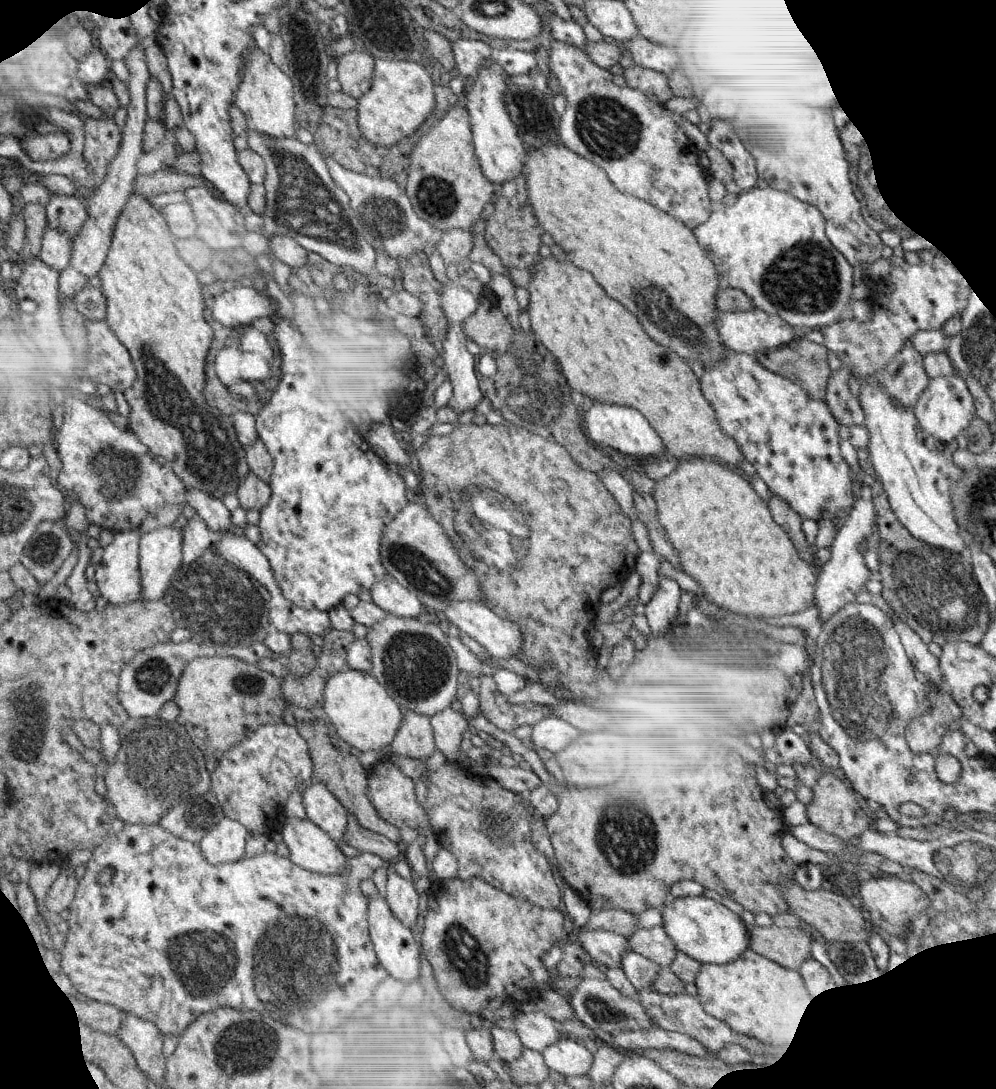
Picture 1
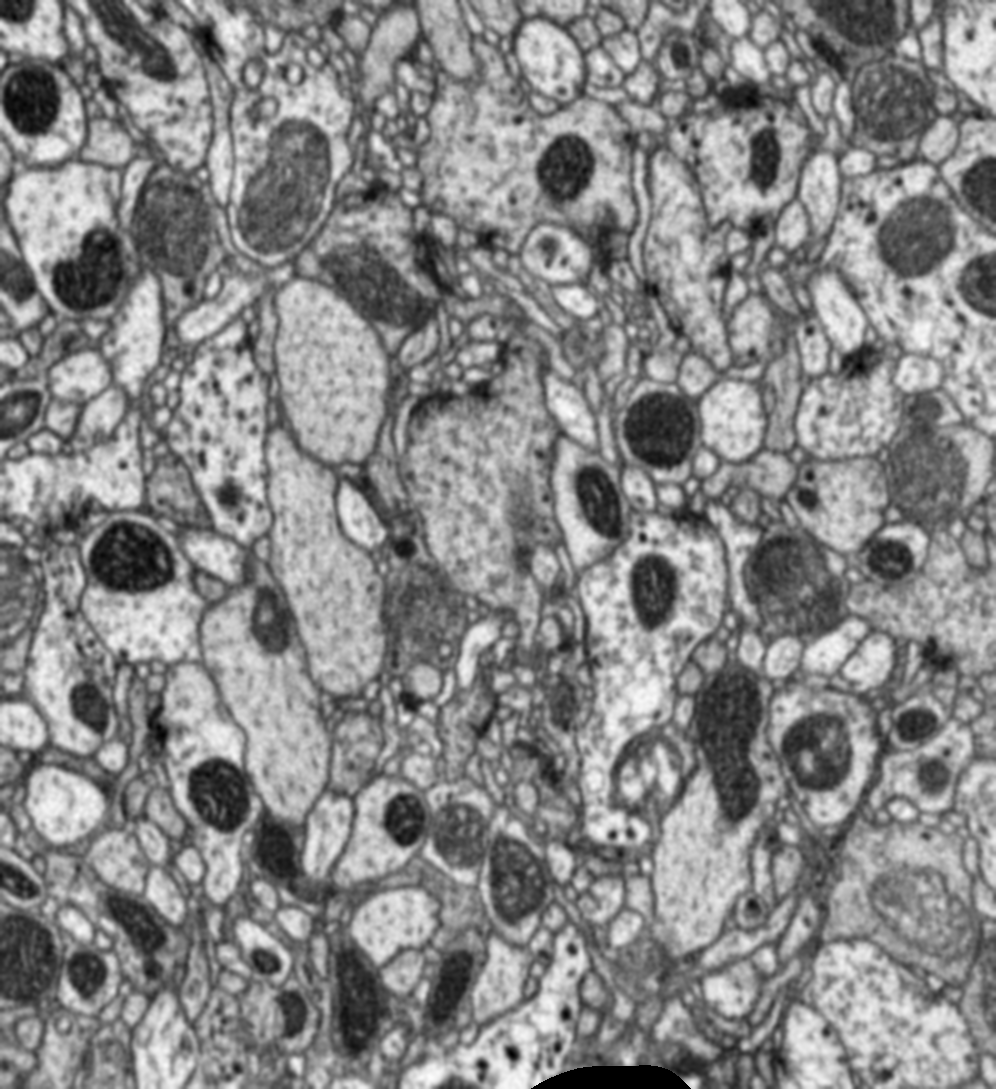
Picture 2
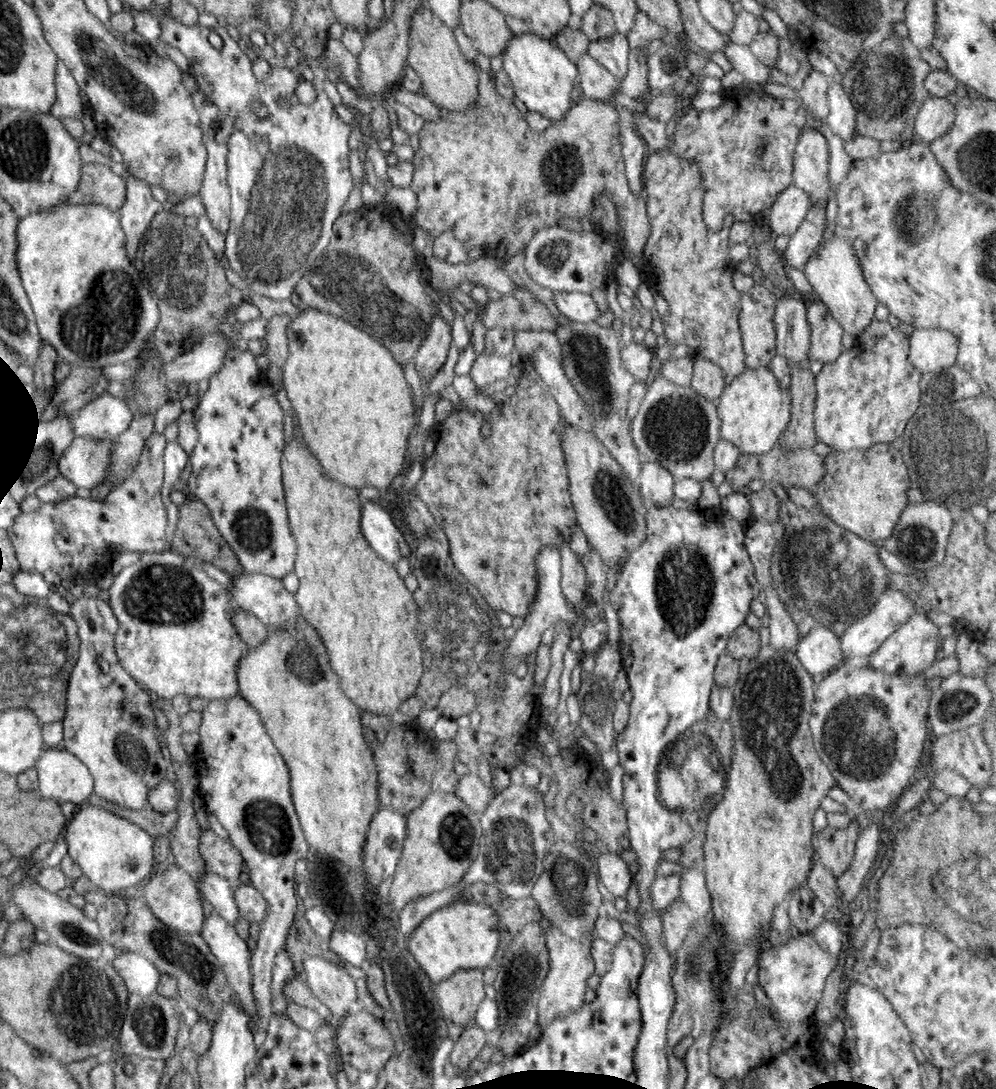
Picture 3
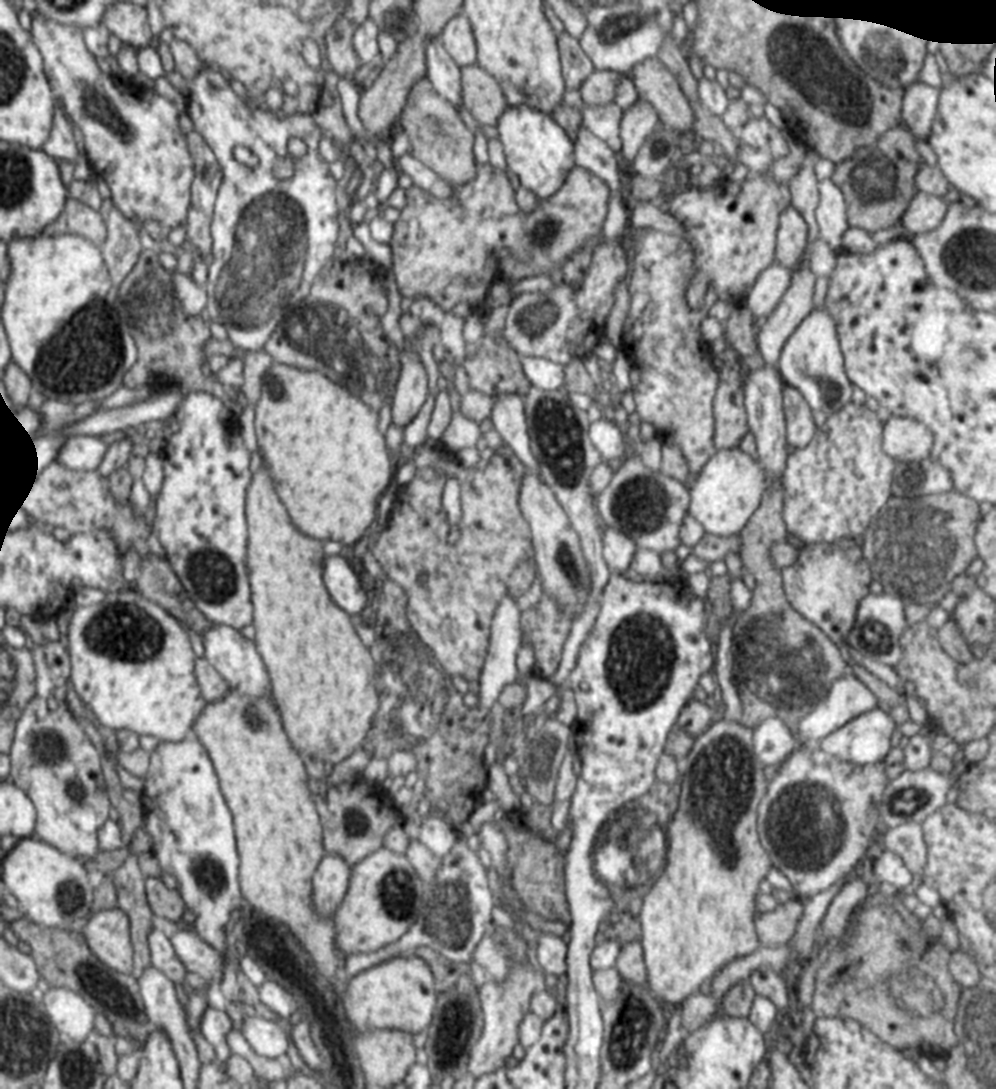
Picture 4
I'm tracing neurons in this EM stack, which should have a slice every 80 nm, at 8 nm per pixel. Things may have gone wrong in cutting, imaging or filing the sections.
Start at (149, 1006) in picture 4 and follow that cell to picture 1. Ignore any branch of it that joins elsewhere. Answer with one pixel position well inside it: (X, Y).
(610, 19)

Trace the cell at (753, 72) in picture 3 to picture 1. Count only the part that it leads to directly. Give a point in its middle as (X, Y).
(536, 1031)

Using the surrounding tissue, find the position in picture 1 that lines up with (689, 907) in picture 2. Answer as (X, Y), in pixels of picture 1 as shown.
(145, 270)

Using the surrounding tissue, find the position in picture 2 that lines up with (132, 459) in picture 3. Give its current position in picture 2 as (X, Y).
(114, 416)

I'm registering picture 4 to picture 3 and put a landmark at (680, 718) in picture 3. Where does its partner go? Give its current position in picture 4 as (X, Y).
(627, 793)

